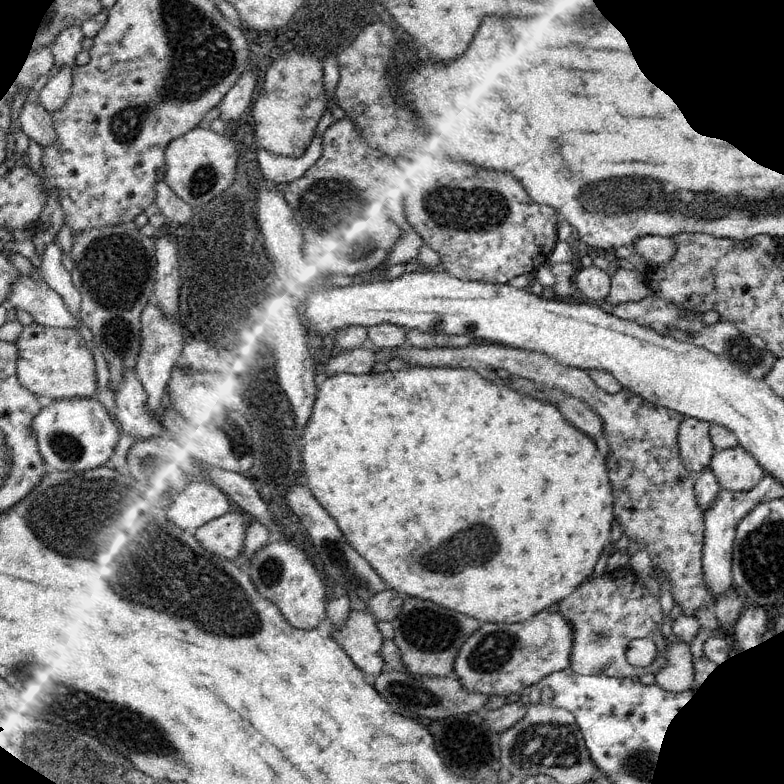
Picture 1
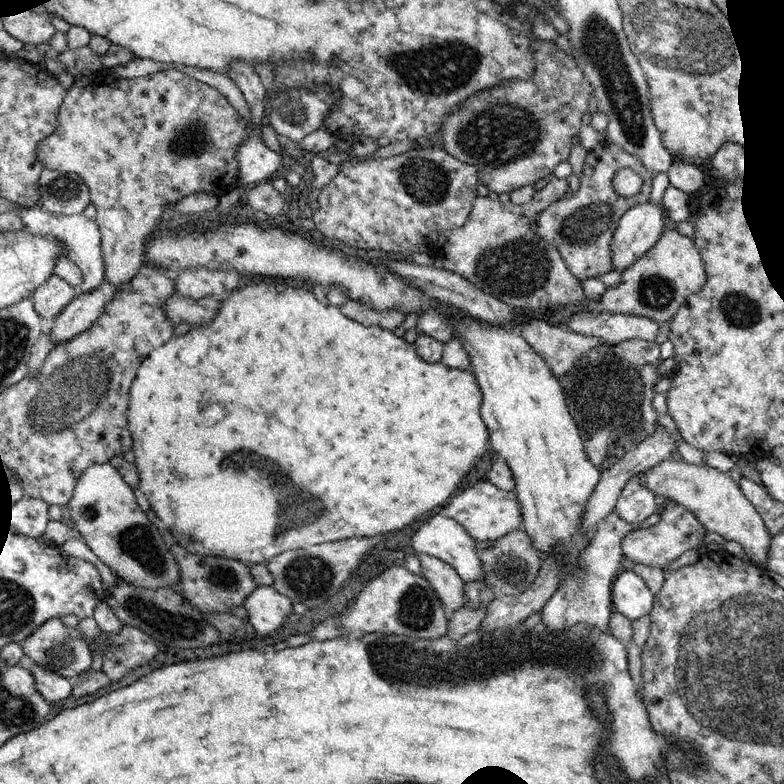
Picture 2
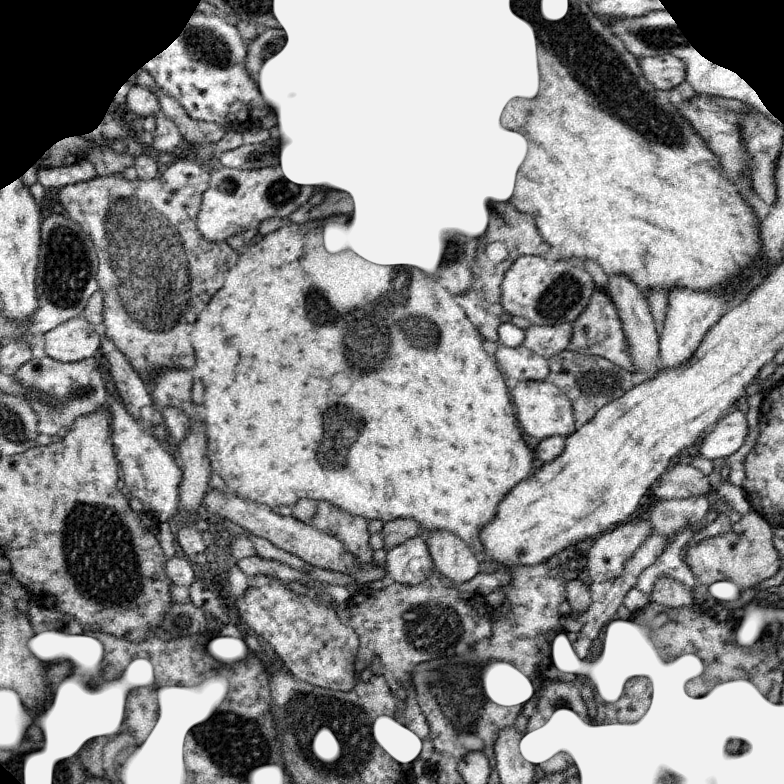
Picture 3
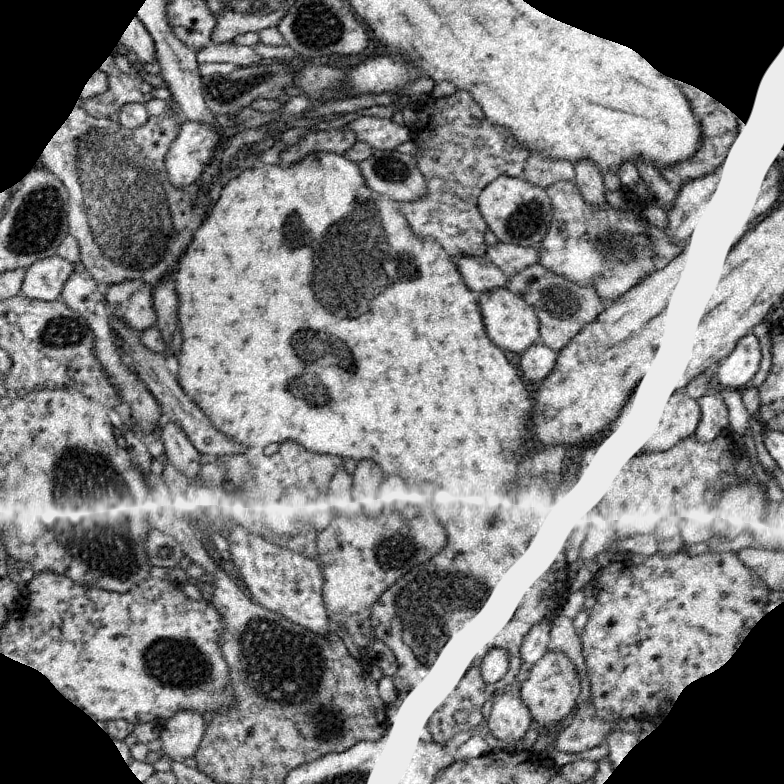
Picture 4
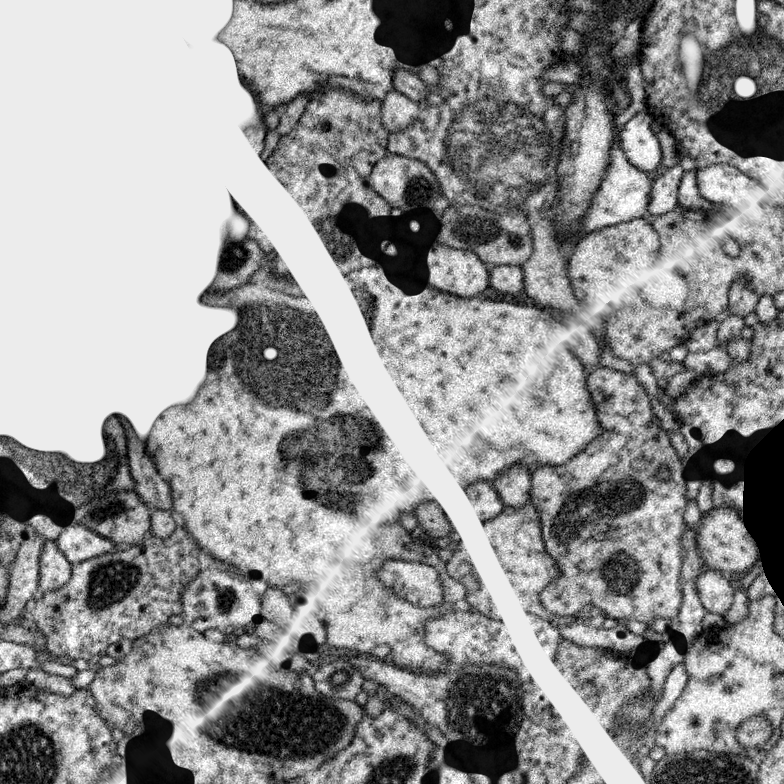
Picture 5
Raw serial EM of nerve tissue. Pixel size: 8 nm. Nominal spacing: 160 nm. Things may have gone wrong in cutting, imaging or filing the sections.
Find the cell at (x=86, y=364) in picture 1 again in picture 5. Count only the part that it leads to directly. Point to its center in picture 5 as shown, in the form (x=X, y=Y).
(x=606, y=264)

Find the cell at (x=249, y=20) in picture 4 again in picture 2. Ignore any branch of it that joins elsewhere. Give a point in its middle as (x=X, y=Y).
(x=61, y=650)

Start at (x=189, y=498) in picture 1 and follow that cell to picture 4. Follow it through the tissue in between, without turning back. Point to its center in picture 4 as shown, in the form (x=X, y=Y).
(x=478, y=273)

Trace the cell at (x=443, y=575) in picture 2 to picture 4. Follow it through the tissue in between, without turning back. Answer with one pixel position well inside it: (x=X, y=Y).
(x=508, y=258)

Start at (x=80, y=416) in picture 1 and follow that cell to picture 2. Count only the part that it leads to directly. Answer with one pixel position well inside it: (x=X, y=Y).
(x=631, y=597)

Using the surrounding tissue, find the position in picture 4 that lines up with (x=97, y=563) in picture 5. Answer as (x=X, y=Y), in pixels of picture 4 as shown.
(x=75, y=311)

